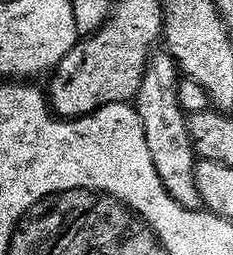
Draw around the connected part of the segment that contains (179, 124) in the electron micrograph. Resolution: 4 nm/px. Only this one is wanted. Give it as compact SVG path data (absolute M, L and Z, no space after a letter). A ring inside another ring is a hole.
M165 54L156 55L148 64L141 90L135 99L135 107L142 120L149 152L153 156L154 166L157 168L162 185L182 208L200 212L204 207L196 186L197 155L189 132L188 117L180 106L178 96L180 83L181 76L173 58Z

